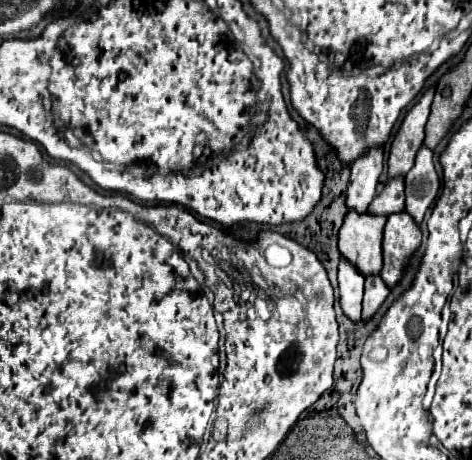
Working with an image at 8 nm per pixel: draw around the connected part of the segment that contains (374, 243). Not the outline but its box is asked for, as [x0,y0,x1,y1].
[339,212,385,276]

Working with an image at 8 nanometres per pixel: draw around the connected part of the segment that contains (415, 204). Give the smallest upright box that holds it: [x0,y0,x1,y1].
[405,146,441,226]

